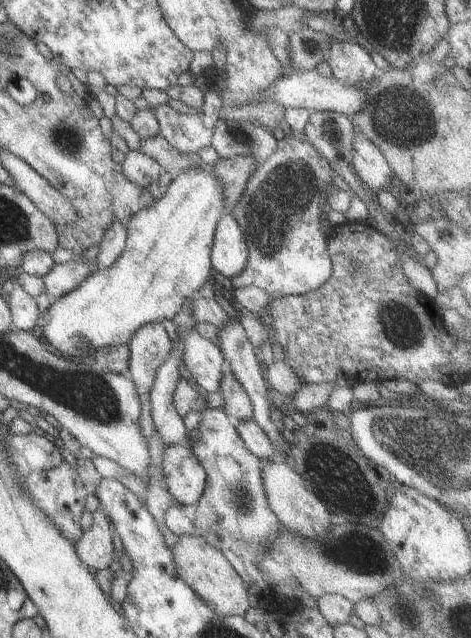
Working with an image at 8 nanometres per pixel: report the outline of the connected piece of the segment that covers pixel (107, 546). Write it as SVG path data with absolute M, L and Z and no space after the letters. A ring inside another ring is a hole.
M100 505L96 507L92 515L90 528L83 530L73 544L76 556L88 568L94 568L94 570L108 569L114 552L111 527Z

